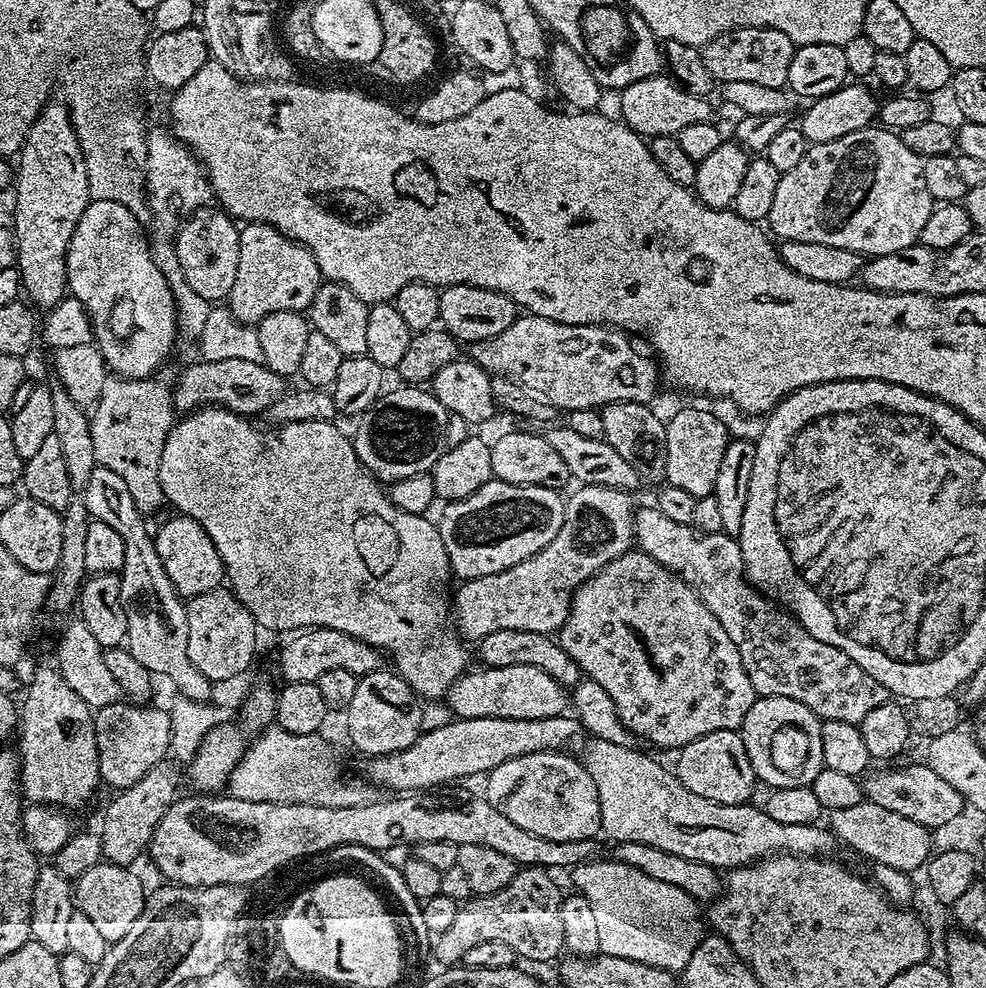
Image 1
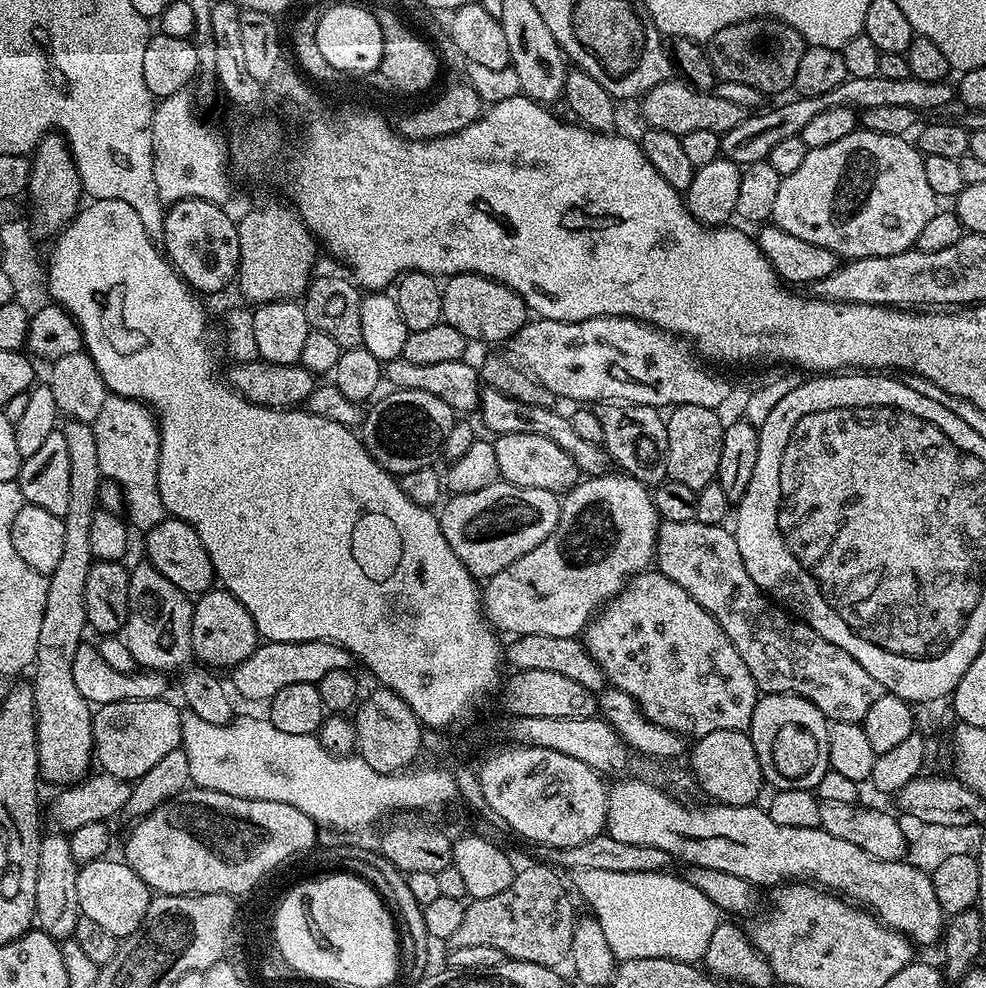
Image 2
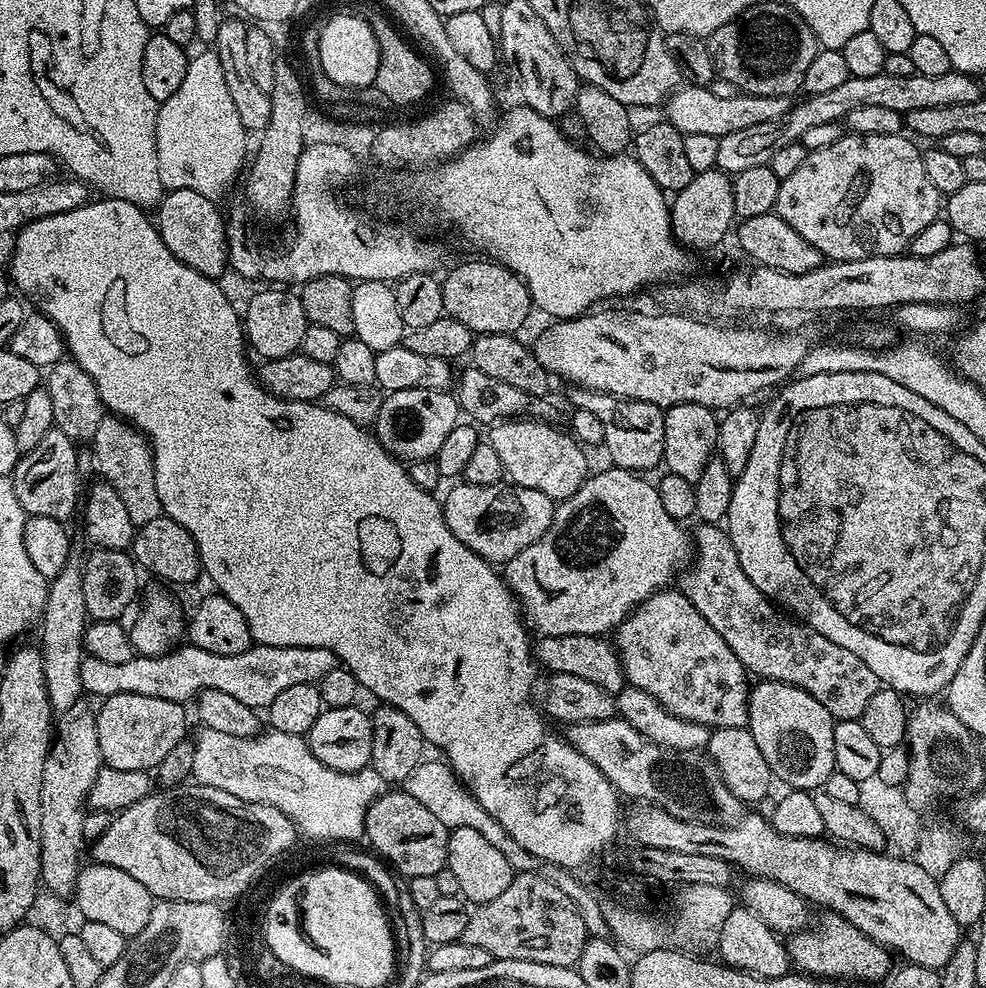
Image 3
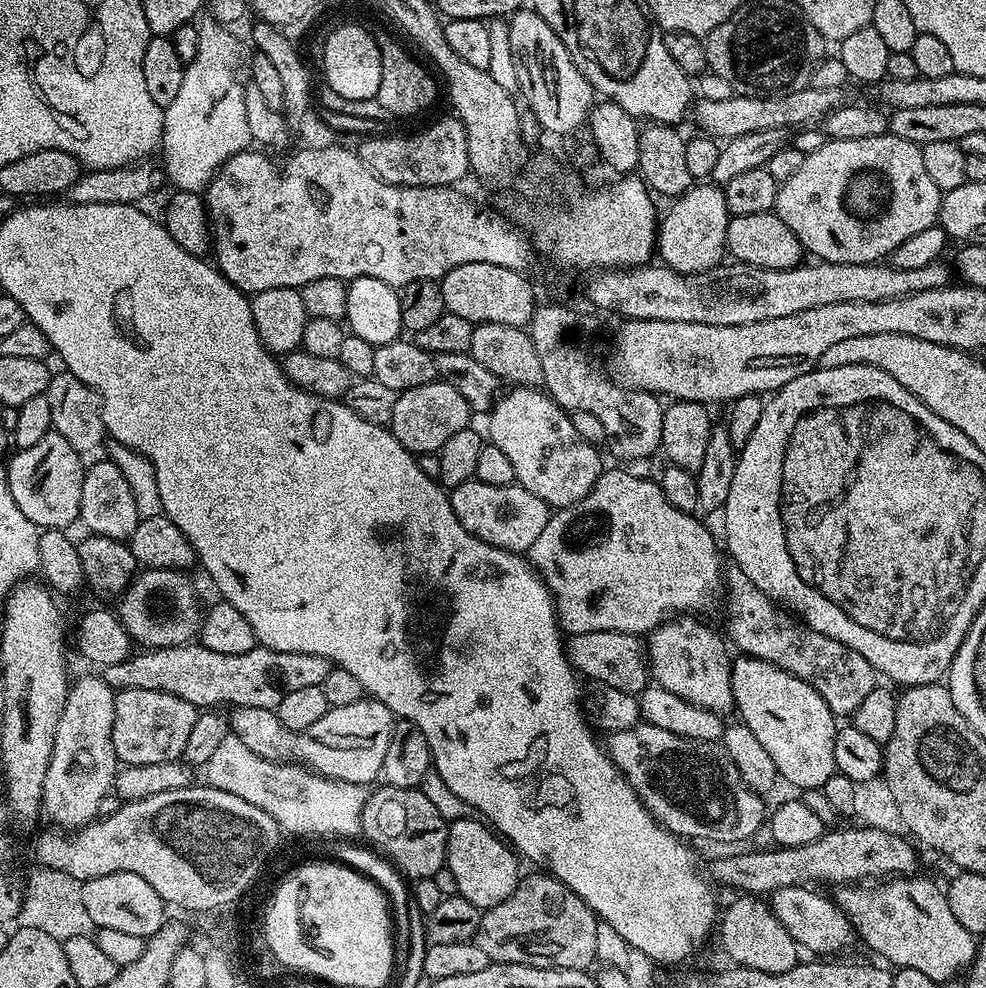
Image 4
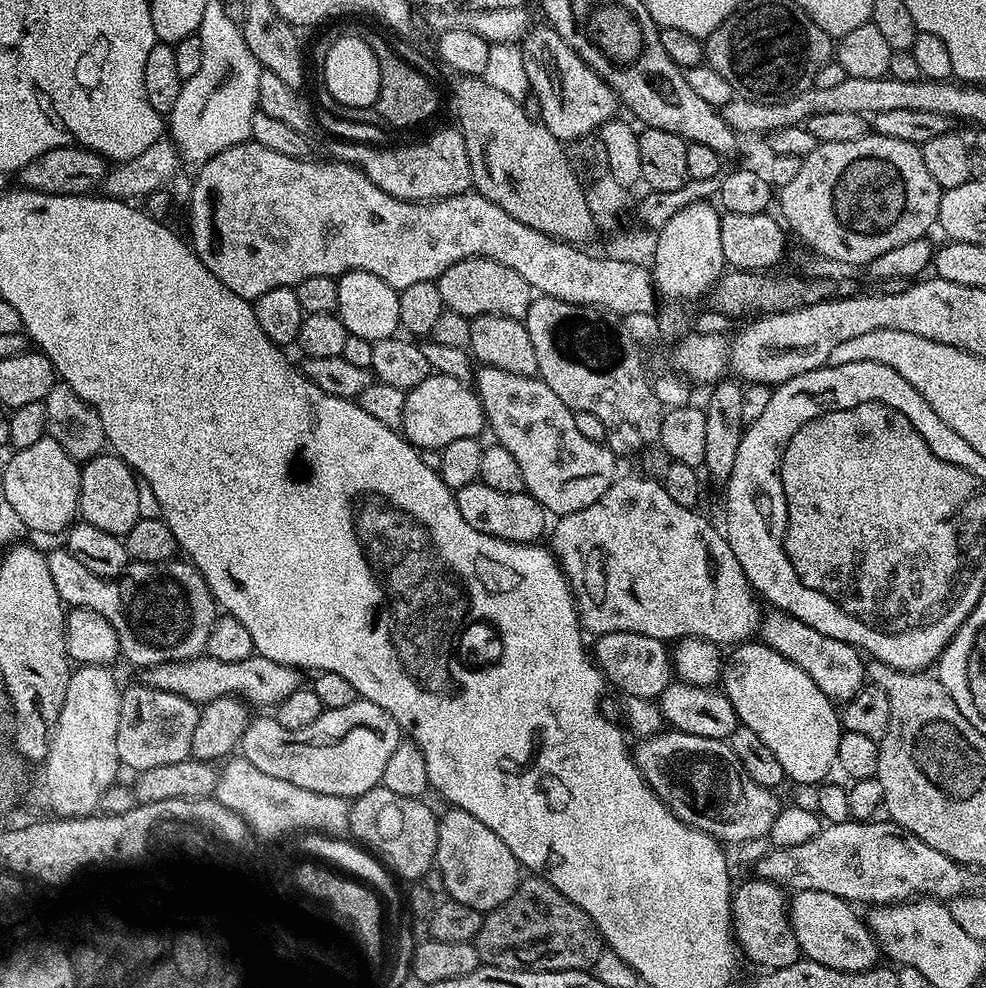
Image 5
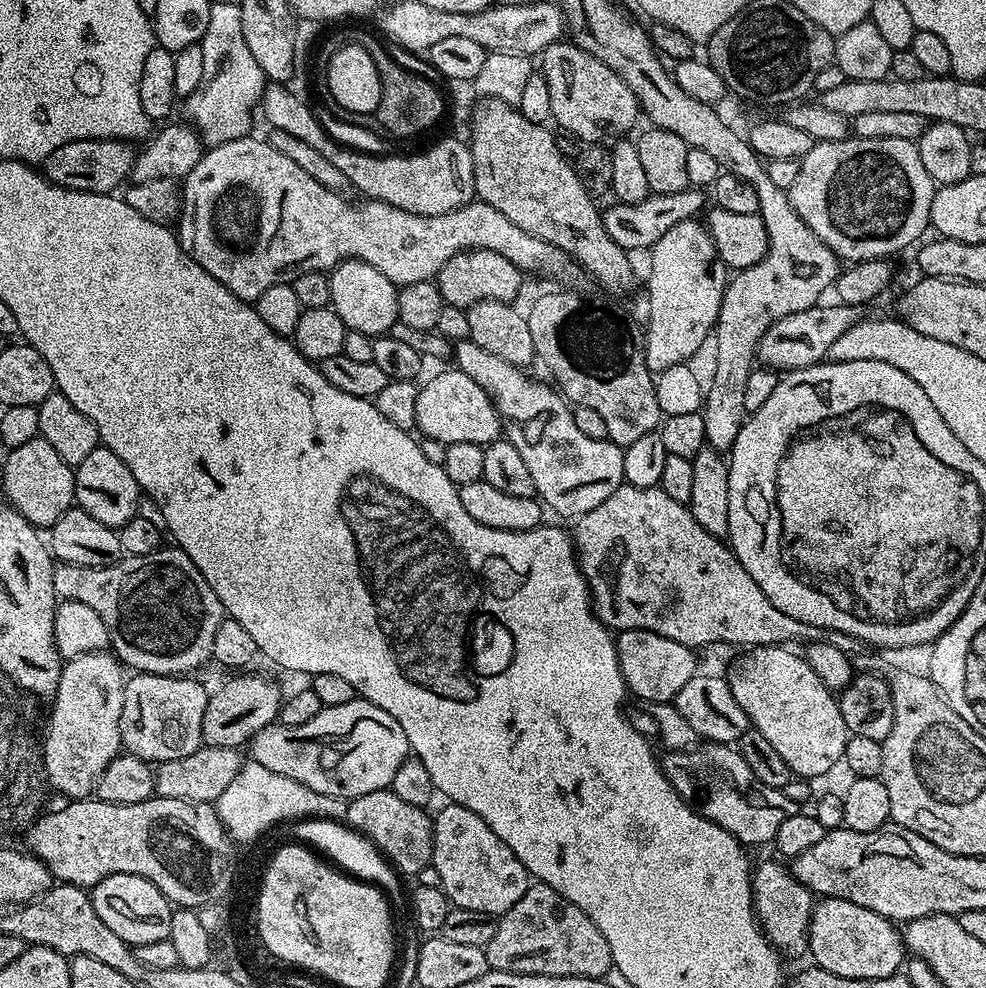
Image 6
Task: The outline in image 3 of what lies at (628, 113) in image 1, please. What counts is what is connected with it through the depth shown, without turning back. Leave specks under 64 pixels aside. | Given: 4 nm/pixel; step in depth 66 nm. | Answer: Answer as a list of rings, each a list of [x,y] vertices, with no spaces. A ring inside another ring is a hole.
[[[689,83],[681,86],[668,97],[667,123],[672,124],[685,136],[690,134],[714,134],[725,136],[734,134],[734,130],[746,130],[749,126],[758,126],[761,122],[772,122],[774,118],[782,118],[793,108],[793,101],[786,96],[749,96],[737,94],[730,98],[722,98],[712,93],[711,87],[700,87]]]

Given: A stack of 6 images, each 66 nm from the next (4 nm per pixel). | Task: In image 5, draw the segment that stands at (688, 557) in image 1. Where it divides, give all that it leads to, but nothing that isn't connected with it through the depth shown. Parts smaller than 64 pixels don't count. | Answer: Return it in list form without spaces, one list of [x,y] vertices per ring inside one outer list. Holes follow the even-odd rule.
[[[772,610],[762,620],[762,643],[778,650],[782,658],[794,662],[834,702],[847,702],[852,700],[866,686],[864,673],[865,657],[859,648],[846,642],[838,642],[838,638],[830,638],[826,634],[818,634],[814,626],[806,626],[798,618],[789,616],[786,612]]]

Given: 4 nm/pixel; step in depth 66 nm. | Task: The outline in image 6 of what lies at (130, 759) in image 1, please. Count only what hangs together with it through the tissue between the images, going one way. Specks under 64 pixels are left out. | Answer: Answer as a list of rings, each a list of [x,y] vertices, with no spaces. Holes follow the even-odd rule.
[[[142,672],[133,677],[124,685],[120,719],[123,751],[156,766],[197,752],[204,738],[202,718],[206,714],[209,689],[192,680],[196,678],[181,678],[179,675],[159,676],[153,672]]]

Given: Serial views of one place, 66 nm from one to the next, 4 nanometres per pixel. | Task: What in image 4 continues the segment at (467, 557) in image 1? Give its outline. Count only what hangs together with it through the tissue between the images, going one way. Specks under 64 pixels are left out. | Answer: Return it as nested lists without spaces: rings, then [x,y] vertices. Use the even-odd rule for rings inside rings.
[[[473,478],[462,482],[462,486],[451,489],[450,495],[458,522],[462,522],[462,526],[466,526],[466,530],[470,530],[474,538],[482,538],[482,542],[490,546],[524,554],[530,546],[534,546],[534,542],[538,542],[538,534],[546,530],[550,515],[548,504],[517,483],[486,486],[486,482]]]

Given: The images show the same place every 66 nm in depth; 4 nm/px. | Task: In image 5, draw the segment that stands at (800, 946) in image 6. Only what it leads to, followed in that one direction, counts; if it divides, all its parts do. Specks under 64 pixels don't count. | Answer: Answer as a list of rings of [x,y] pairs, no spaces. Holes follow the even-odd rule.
[[[751,878],[735,885],[732,896],[732,930],[736,933],[736,942],[741,953],[744,952],[764,970],[785,968],[795,960],[801,959],[798,938],[789,920],[790,900],[785,889],[779,884]]]

